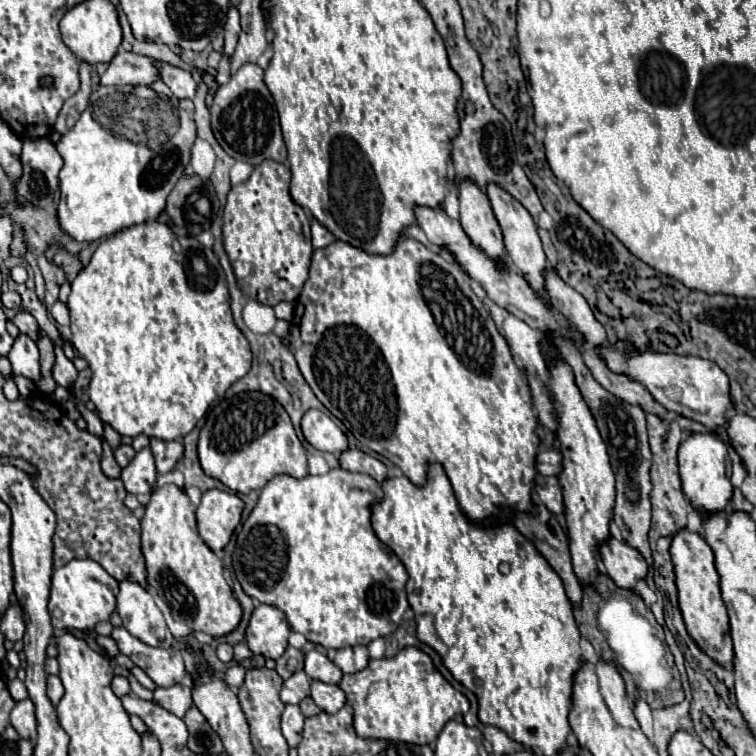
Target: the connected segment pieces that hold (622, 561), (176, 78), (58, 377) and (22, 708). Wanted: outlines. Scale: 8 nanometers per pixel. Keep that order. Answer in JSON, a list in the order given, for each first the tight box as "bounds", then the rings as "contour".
[{"bounds":[600,538,648,596],"contour":[[[610,538],[604,546],[600,546],[600,560],[606,574],[614,580],[618,588],[630,590],[636,596],[640,594],[638,582],[644,580],[648,574],[648,564],[640,556],[640,552],[626,546],[624,542]]]},{"bounds":[160,62,198,100],"contour":[[[160,62],[160,78],[162,78],[162,82],[172,90],[172,94],[174,94],[178,100],[184,100],[184,98],[194,100],[196,90],[198,90],[198,82],[192,78],[190,72]]]},{"bounds":[52,344,78,388],"contour":[[[54,344],[54,356],[56,356],[56,362],[54,362],[54,368],[52,368],[52,378],[64,386],[64,388],[70,388],[78,376],[78,370],[74,368],[74,364],[66,358],[64,350],[60,348],[60,344]]]},{"bounds":[10,698,38,740],"contour":[[[30,698],[18,702],[10,712],[10,724],[18,730],[18,734],[26,740],[38,738],[38,722],[36,722],[36,708]]]}]

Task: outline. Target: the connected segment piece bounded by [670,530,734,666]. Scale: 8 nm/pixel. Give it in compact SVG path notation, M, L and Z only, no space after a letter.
M680 530L670 546L674 572L676 572L676 586L678 586L678 602L680 610L688 628L688 634L692 640L700 646L704 654L710 654L714 662L720 666L732 664L732 640L730 640L730 628L728 628L728 614L726 606L720 596L720 578L718 570L714 566L714 552L706 544L706 540L700 534L692 534L688 530Z

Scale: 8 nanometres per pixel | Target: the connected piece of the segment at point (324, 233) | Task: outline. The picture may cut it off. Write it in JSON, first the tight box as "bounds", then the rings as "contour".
{"bounds":[310,218,334,248],"contour":[[[314,218],[310,220],[312,224],[312,246],[314,248],[326,248],[326,246],[330,246],[330,242],[334,242],[334,236],[320,224],[320,222],[316,222]]]}

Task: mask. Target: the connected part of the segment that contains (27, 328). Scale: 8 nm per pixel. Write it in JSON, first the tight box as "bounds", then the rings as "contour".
{"bounds":[12,312,40,342],"contour":[[[28,312],[16,314],[12,322],[18,326],[18,330],[20,330],[22,334],[26,334],[26,336],[32,338],[34,342],[38,342],[38,338],[40,338],[40,326],[36,324],[36,320],[34,320],[32,314],[28,314]]]}

